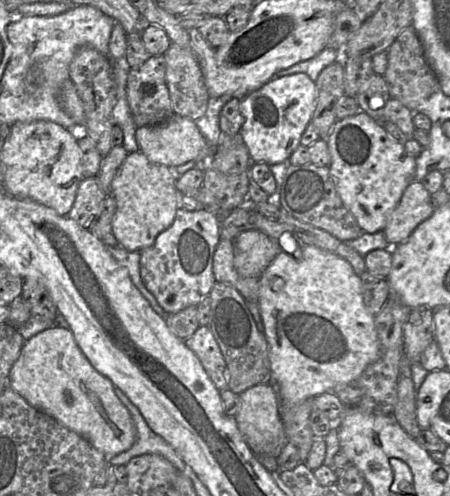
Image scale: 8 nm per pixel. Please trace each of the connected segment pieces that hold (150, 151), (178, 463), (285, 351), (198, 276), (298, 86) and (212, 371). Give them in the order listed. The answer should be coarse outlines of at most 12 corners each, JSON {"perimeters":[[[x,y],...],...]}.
{"perimeters":[[[175,113],[137,128],[139,151],[169,168],[208,162],[216,149]],[[114,384],[136,430],[128,450],[107,460],[126,465],[133,457],[158,454],[184,472],[186,464],[175,450],[147,425],[139,409]],[[278,252],[258,305],[280,402],[354,382],[380,355],[360,277]],[[178,208],[140,251],[145,287],[167,313],[216,282],[221,219]],[[305,73],[241,99],[252,163],[288,162],[316,107]],[[209,326],[184,342],[216,388],[228,389],[227,365]]]}

